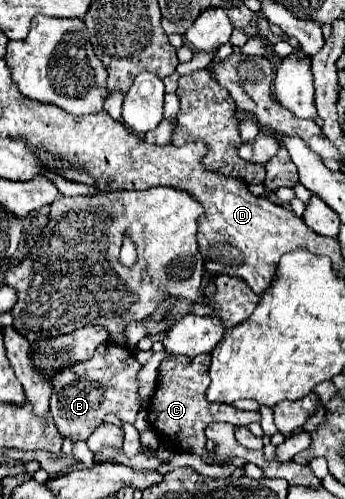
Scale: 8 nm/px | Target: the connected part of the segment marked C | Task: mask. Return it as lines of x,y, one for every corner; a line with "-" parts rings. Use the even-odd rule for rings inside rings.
202,354
198,358
182,358
172,356
164,358
158,368
158,384
156,392
150,400
148,420
152,428
168,442
174,450
190,450
200,454
204,460
208,460
206,450
202,450
202,444
206,442
204,428
212,422
230,422
234,426
246,426
250,422
260,422
260,412
246,412
238,410
234,406
226,404
210,404
204,398
206,386
208,386
208,370
210,370
210,354

